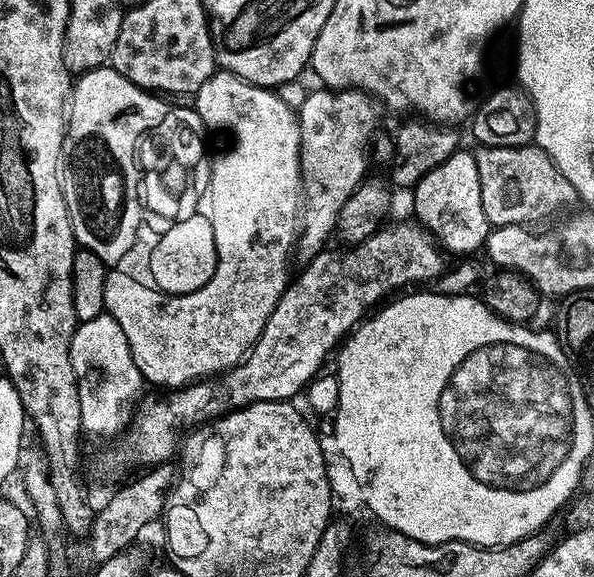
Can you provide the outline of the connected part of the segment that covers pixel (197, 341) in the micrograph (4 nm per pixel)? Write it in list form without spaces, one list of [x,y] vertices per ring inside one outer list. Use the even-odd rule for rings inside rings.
[[[224,70],[214,71],[211,78],[207,78],[207,82],[203,82],[203,86],[195,93],[196,112],[201,115],[201,121],[204,122],[206,129],[222,132],[229,139],[229,149],[212,157],[211,167],[209,169],[209,189],[203,197],[203,214],[211,222],[211,226],[215,230],[215,250],[217,251],[217,265],[215,266],[215,274],[205,284],[204,288],[188,292],[187,294],[179,294],[178,296],[170,296],[168,292],[162,292],[156,286],[150,286],[144,279],[129,281],[129,276],[125,272],[117,272],[121,270],[109,270],[105,273],[105,289],[103,290],[103,298],[105,299],[105,312],[115,318],[115,322],[119,322],[119,326],[123,326],[123,334],[127,334],[127,342],[131,346],[131,358],[135,358],[135,366],[139,366],[141,376],[145,380],[146,385],[158,384],[161,390],[180,390],[194,382],[201,381],[206,378],[217,378],[222,374],[235,367],[236,364],[242,363],[249,351],[256,344],[257,340],[263,334],[263,330],[267,326],[267,318],[271,318],[271,314],[275,310],[275,306],[279,302],[279,298],[285,293],[285,289],[291,283],[291,272],[289,276],[289,255],[295,252],[295,245],[299,240],[299,221],[303,216],[303,177],[301,174],[301,127],[297,121],[297,112],[284,100],[283,97],[277,96],[276,91],[268,88],[261,88],[258,84],[248,84],[247,81],[233,76]]]

